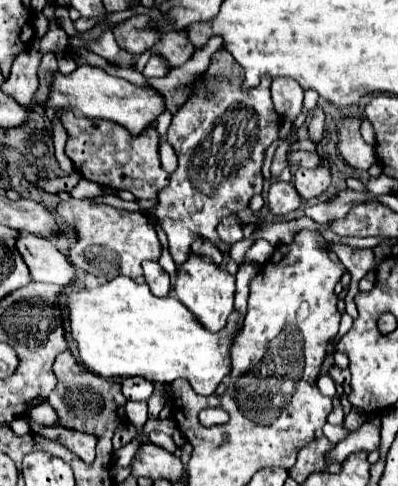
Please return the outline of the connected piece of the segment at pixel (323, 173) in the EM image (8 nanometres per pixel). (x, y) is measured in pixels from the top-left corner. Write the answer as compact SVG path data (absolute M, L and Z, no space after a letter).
M320 165L316 169L296 169L294 173L294 185L298 189L298 193L304 199L314 199L320 197L332 181L332 169L328 165Z

